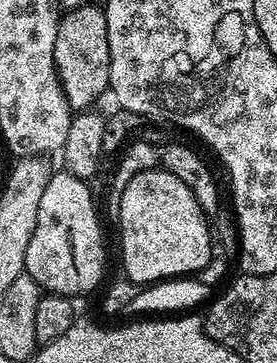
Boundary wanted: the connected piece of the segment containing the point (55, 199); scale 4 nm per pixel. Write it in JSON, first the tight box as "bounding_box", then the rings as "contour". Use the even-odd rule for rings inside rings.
{"bounding_box":[25,170,107,298],"contour":[[[66,170],[52,171],[49,186],[41,193],[41,206],[37,206],[37,226],[33,238],[29,238],[29,250],[25,250],[25,272],[33,277],[44,293],[56,292],[62,296],[83,298],[103,280],[107,268],[107,248],[103,245],[103,228],[99,225],[99,212],[91,197],[92,185],[80,176]]]}

